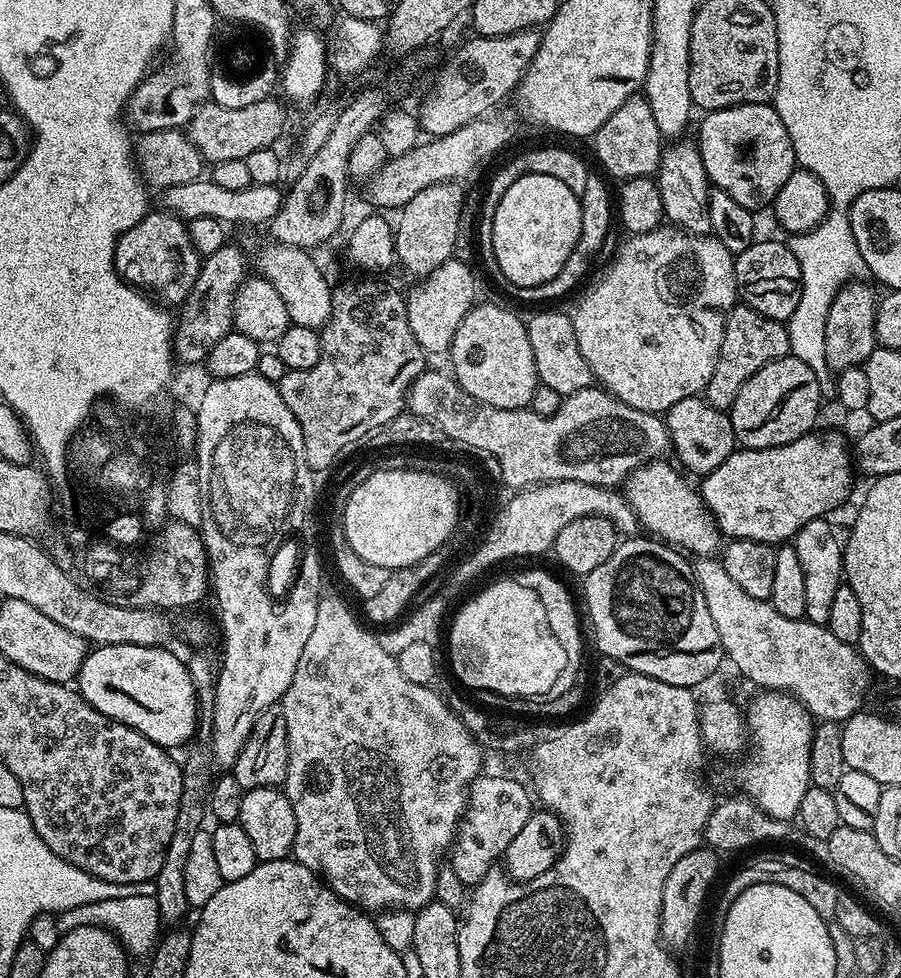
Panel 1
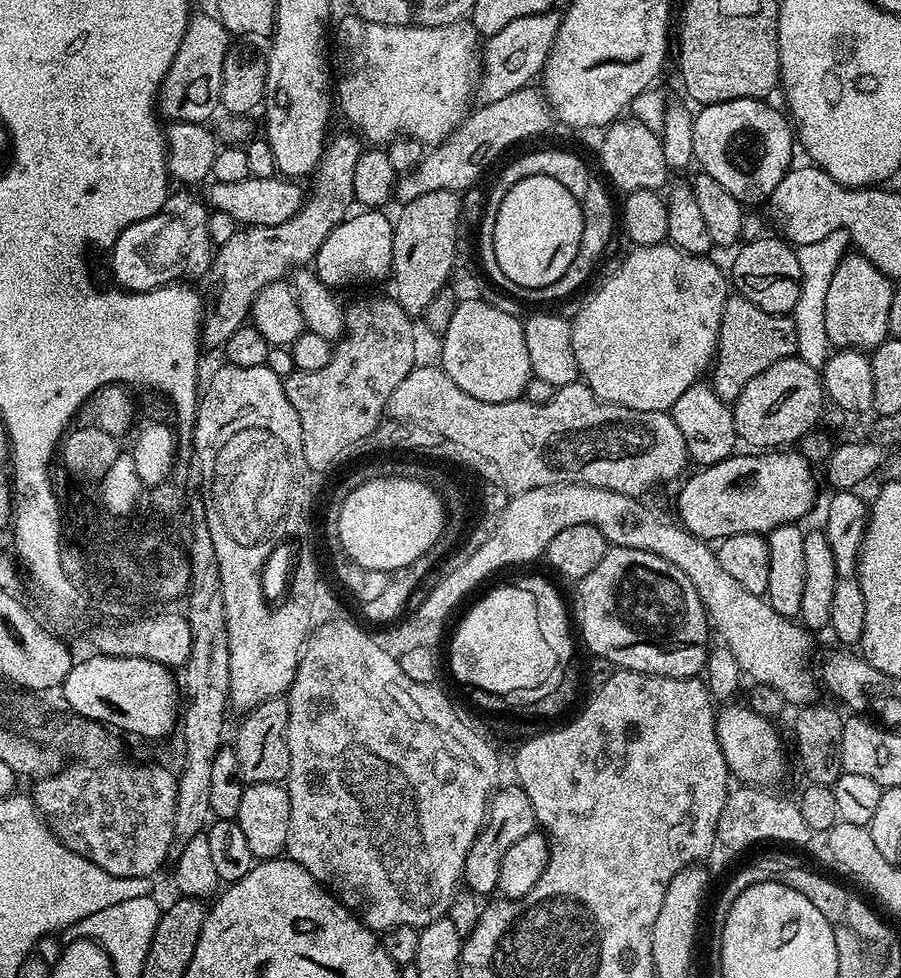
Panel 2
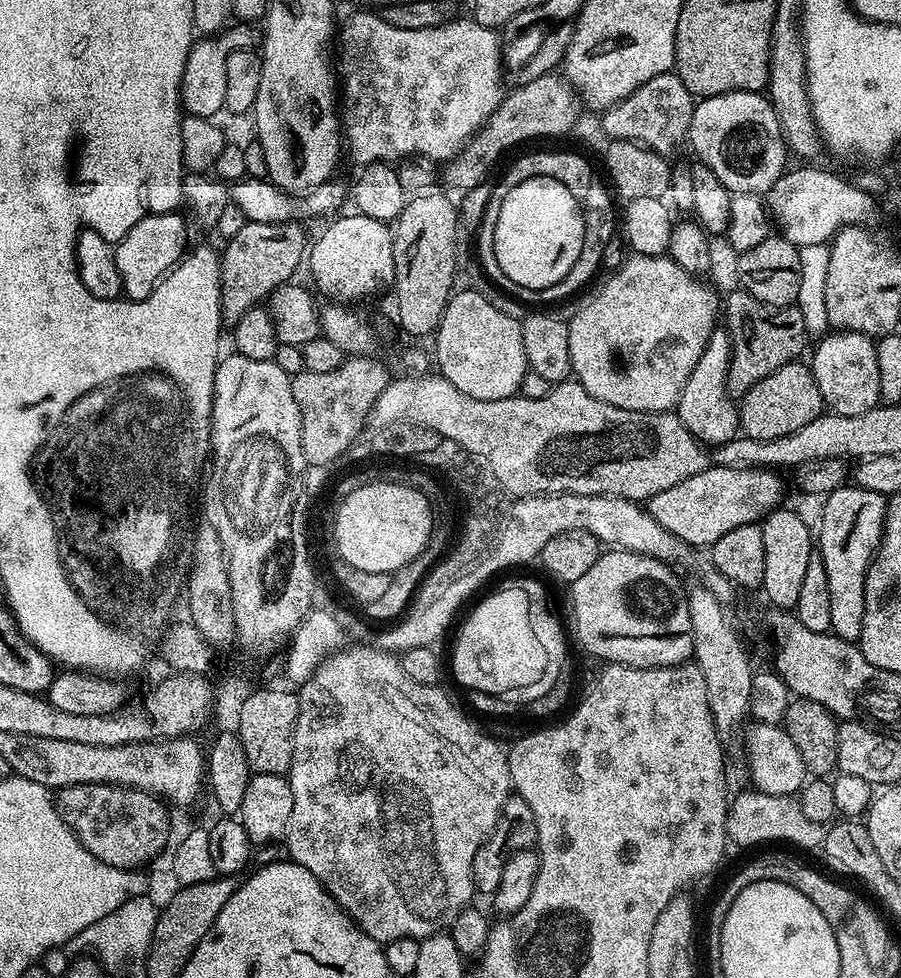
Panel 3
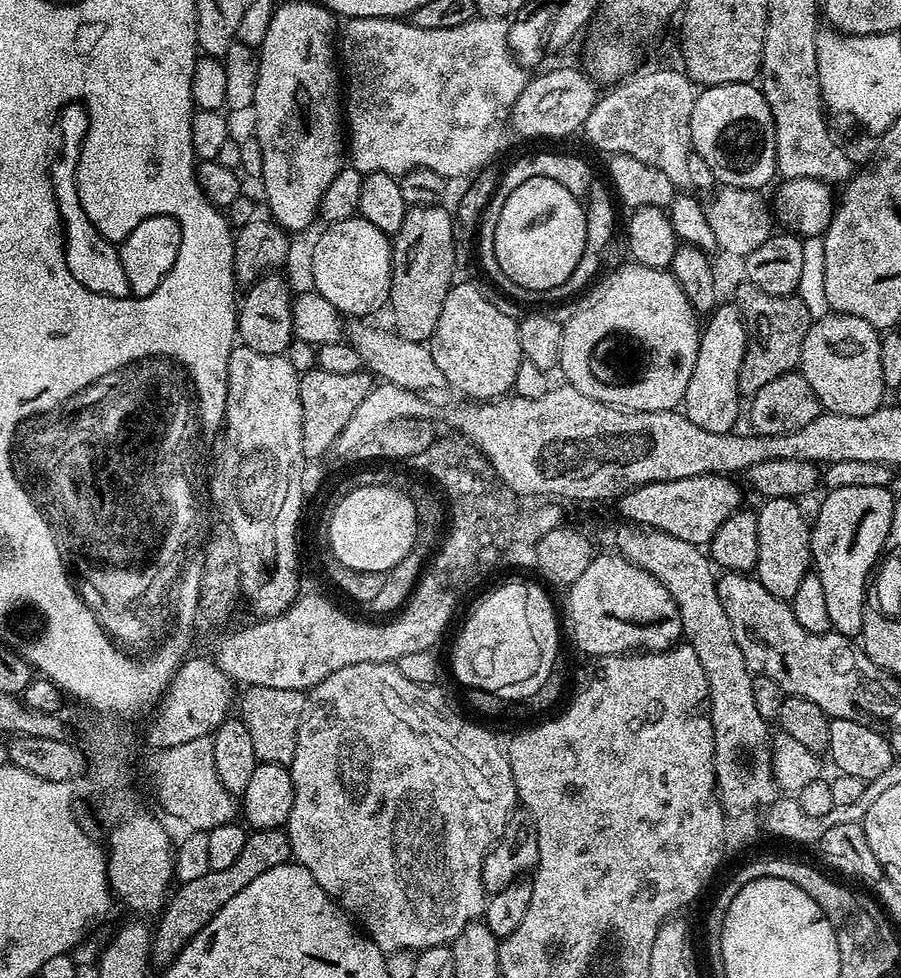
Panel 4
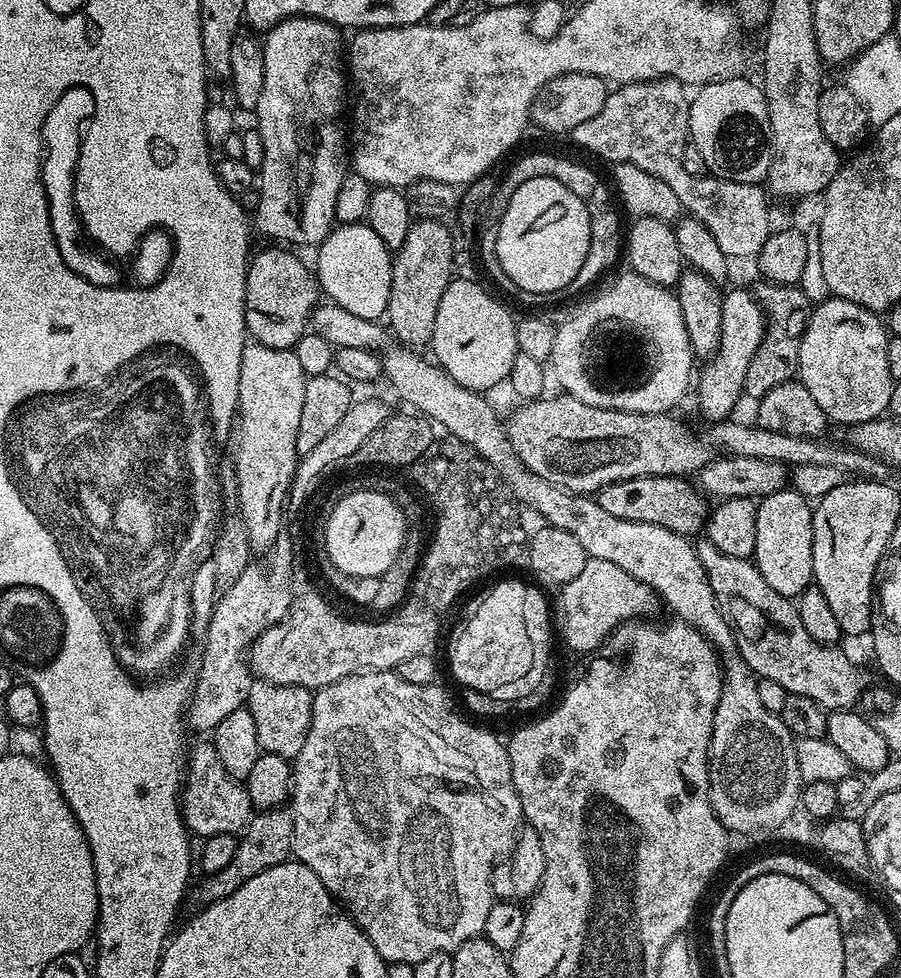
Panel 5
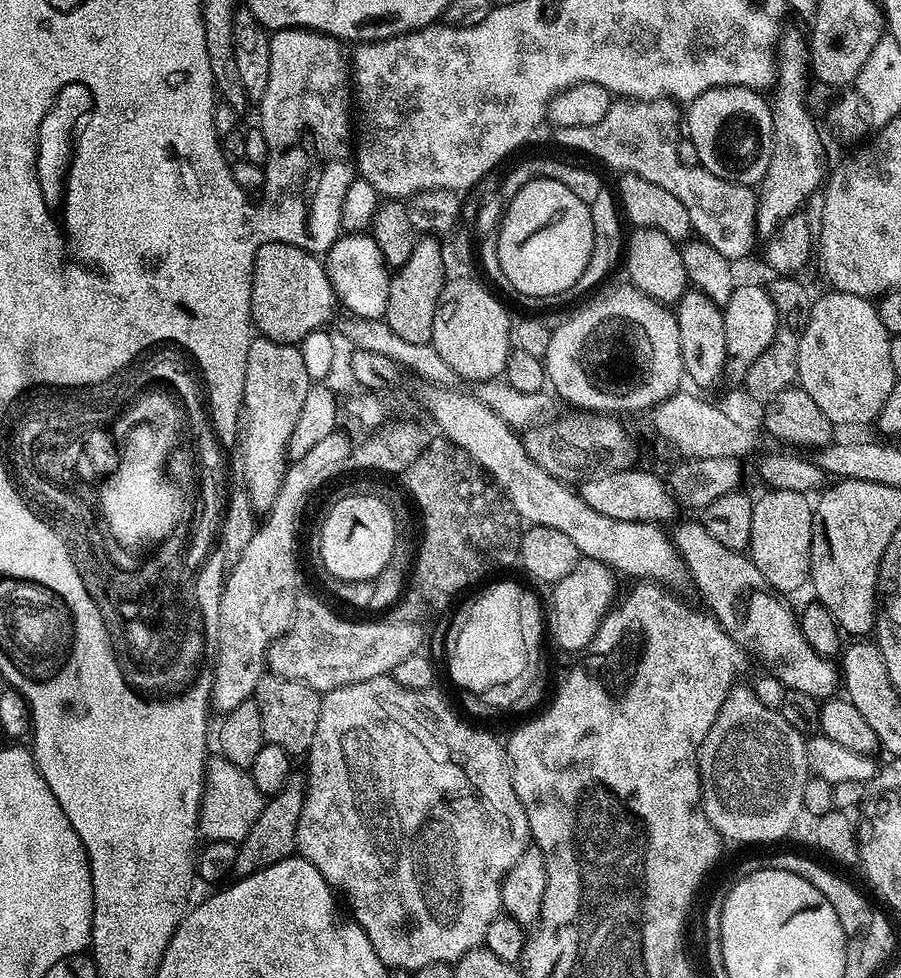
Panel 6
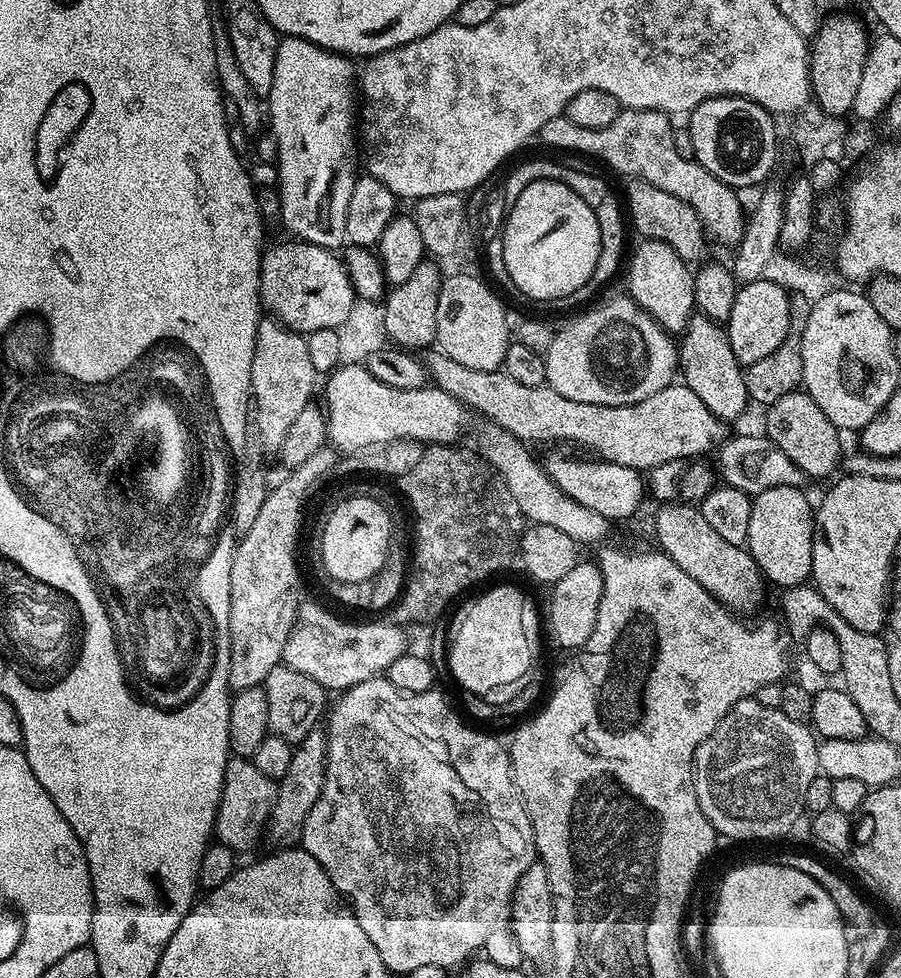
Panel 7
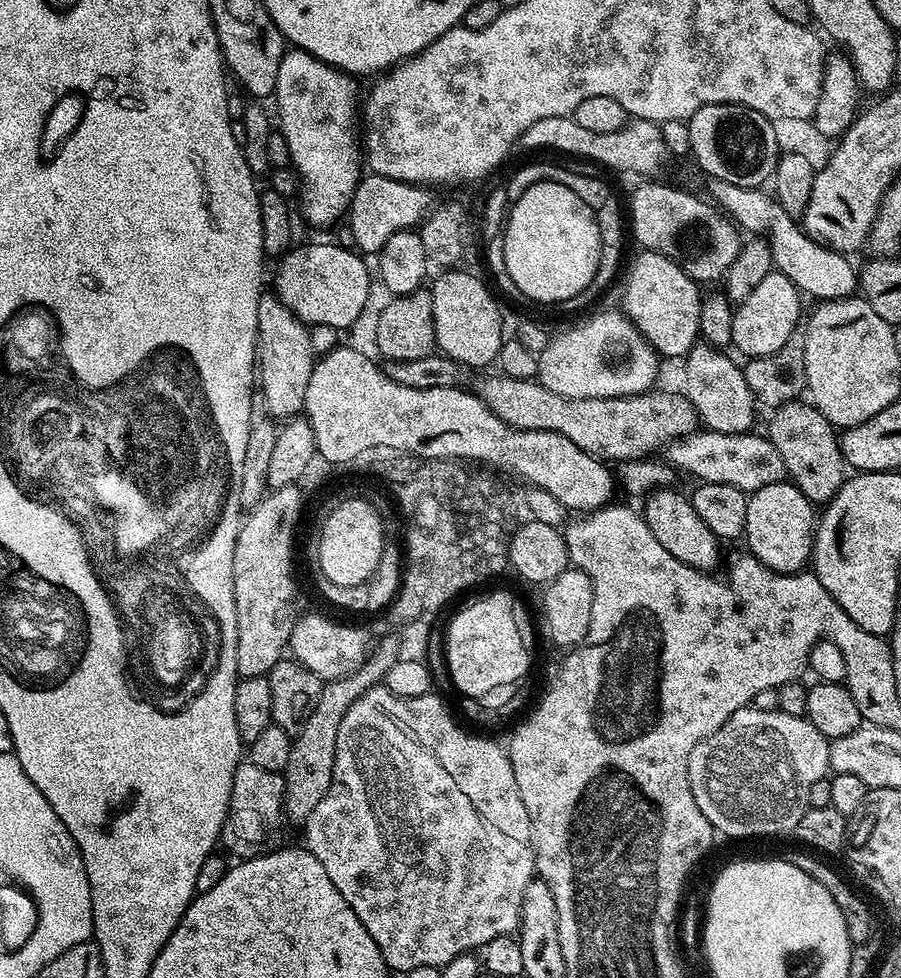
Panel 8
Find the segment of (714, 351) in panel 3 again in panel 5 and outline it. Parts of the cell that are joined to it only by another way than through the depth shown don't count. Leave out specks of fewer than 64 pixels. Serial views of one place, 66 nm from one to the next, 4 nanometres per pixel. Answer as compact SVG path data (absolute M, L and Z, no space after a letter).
M747 287L732 288L723 293L722 338L720 349L704 368L700 376L700 412L710 422L724 422L736 408L736 403L744 396L746 370L764 337L766 317L759 300Z

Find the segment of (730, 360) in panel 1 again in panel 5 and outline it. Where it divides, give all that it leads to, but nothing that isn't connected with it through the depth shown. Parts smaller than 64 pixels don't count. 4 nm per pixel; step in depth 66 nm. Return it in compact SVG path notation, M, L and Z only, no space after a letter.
M759 283L751 285L750 291L764 309L766 327L762 342L750 362L750 370L746 370L744 396L748 398L764 396L774 390L774 386L787 384L797 375L800 367L800 343L814 307L812 301L806 298L804 291L797 285Z

